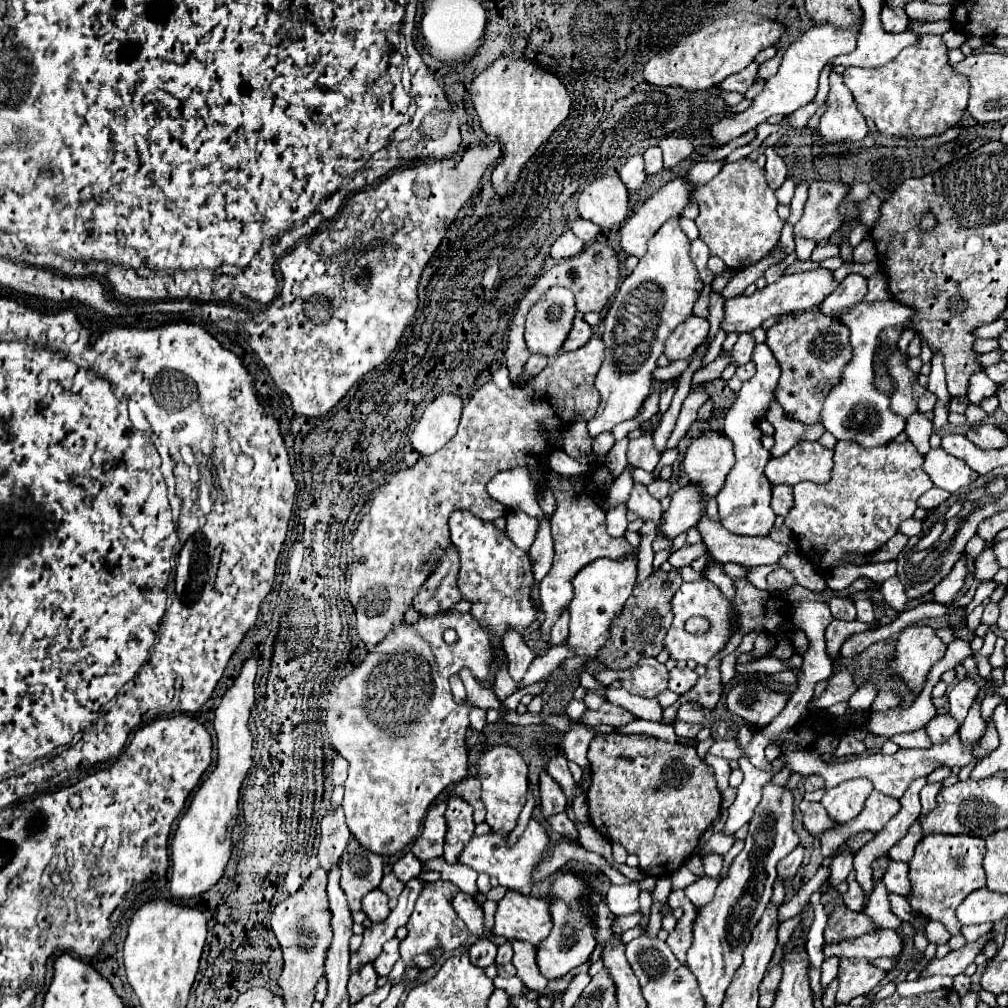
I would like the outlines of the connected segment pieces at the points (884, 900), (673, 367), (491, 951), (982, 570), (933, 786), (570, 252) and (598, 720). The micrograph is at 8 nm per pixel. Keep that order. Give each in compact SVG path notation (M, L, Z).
M882 879L876 881L874 891L870 895L870 903L864 909L864 913L868 917L872 917L872 921L878 925L878 929L898 929L900 927L900 919L890 911L890 901L888 901L888 889L884 885Z
M695 353L686 360L678 360L666 367L658 367L653 372L654 381L673 380L679 377L687 369L694 357Z
M480 939L480 941L476 941L472 947L470 947L470 951L468 951L468 955L470 955L470 961L474 963L474 965L478 965L478 967L488 967L488 965L492 965L494 963L494 959L496 959L496 943L492 943L492 941L488 941L488 939Z
M984 549L980 553L980 557L976 559L976 573L974 575L976 575L976 579L988 581L998 573L998 569L1000 569L1000 565L998 565L992 549Z
M940 781L940 783L928 783L928 785L920 791L920 799L922 799L922 815L924 815L924 813L930 813L932 807L936 807L934 797L938 795L940 787L942 787L942 781Z
M568 229L550 245L550 257L552 259L570 259L576 253L580 253L582 247L584 247L584 243Z
M606 701L598 711L586 709L580 721L584 725L590 725L590 727L594 727L594 725L612 725L612 727L616 727L616 725L626 725L626 723L630 723L634 719L636 717L630 711L626 711L622 707L614 707L612 703Z

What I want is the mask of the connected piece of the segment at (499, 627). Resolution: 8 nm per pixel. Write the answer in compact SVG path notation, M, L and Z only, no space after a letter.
M456 511L448 519L450 539L460 551L460 577L458 589L462 599L472 601L472 615L490 633L492 643L502 643L504 629L512 627L518 633L526 633L526 627L536 619L536 609L530 601L530 587L534 583L532 565L528 553L518 549L504 531L494 523L482 521L468 511Z

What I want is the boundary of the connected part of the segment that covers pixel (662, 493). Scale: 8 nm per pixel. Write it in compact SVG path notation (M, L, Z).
M656 479L654 483L648 485L648 493L654 497L654 499L662 499L668 495L668 489L670 489L670 483L664 481L664 479Z

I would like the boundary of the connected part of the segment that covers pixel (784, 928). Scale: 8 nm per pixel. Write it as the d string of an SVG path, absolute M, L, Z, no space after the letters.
M804 909L802 913L798 913L796 917L792 917L792 919L784 921L784 923L780 923L780 927L778 927L778 943L780 943L780 945L784 945L784 943L792 937L794 929L798 927L798 921L802 923L802 919L804 919L804 913L806 913L806 909Z

